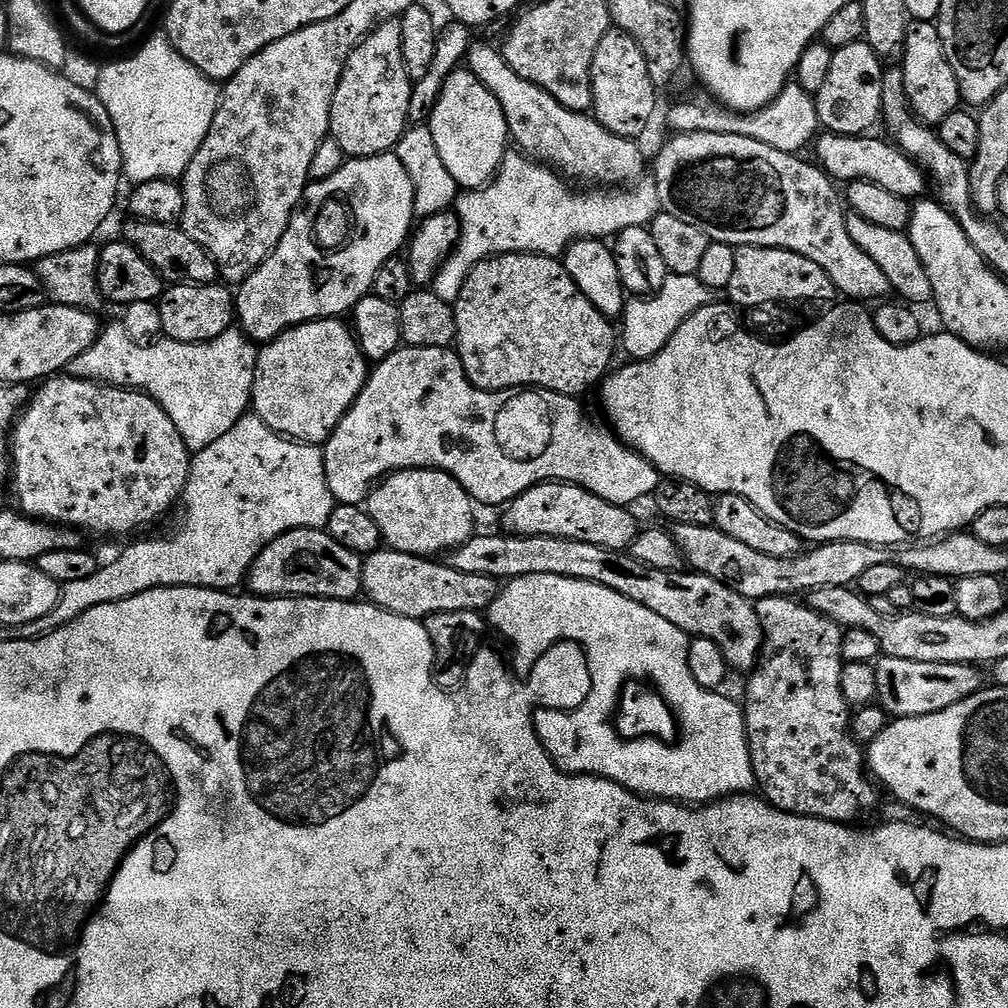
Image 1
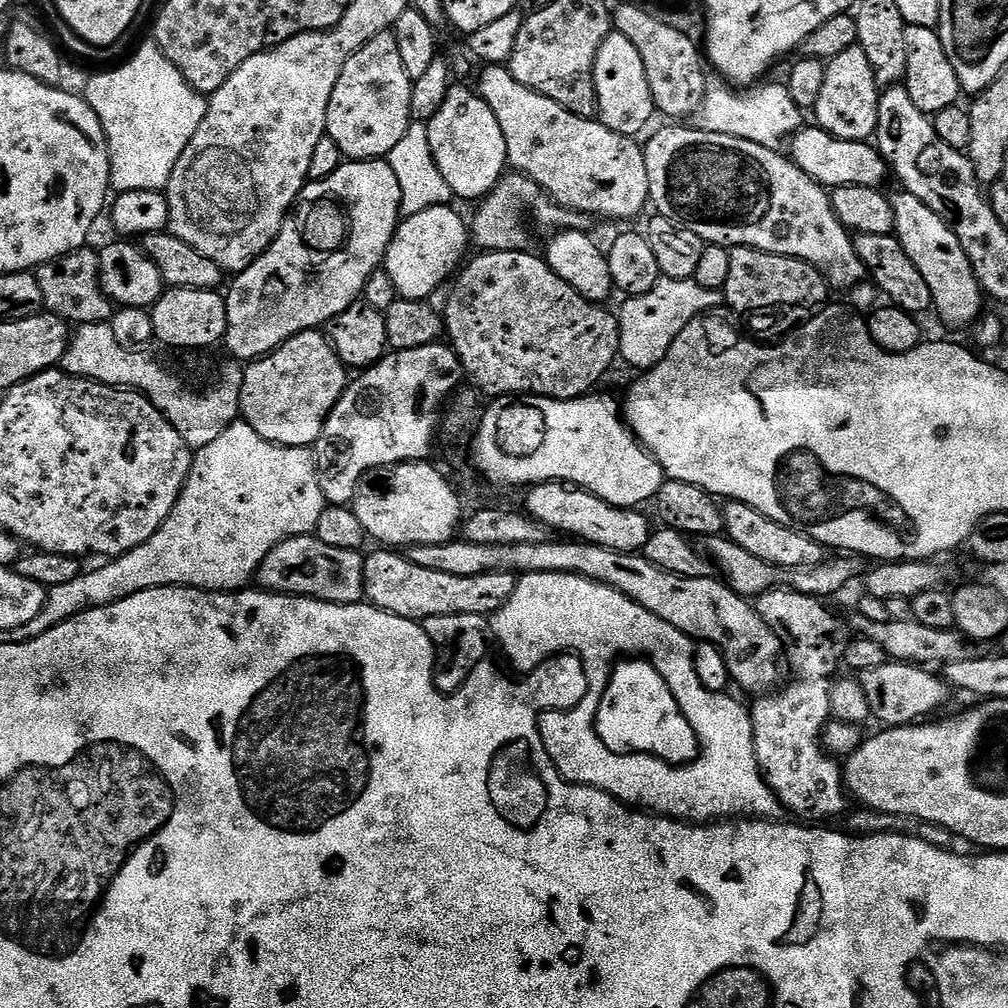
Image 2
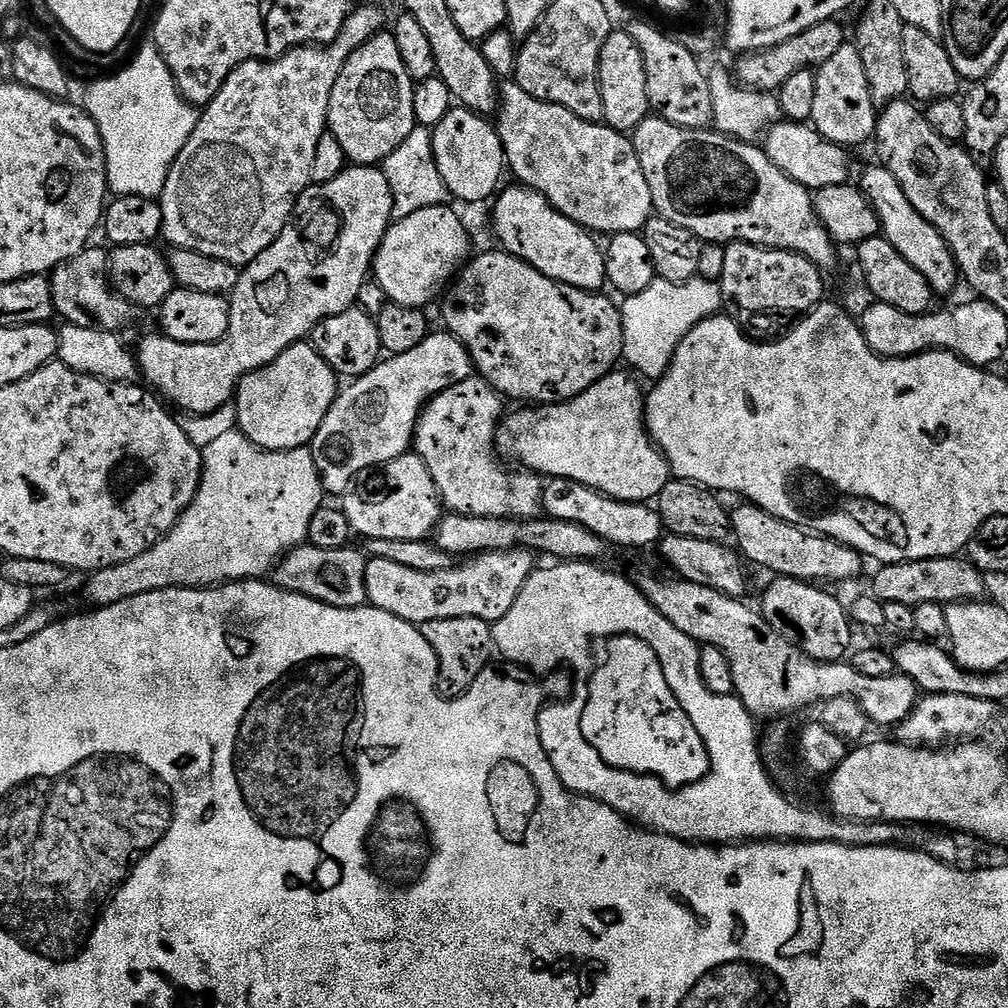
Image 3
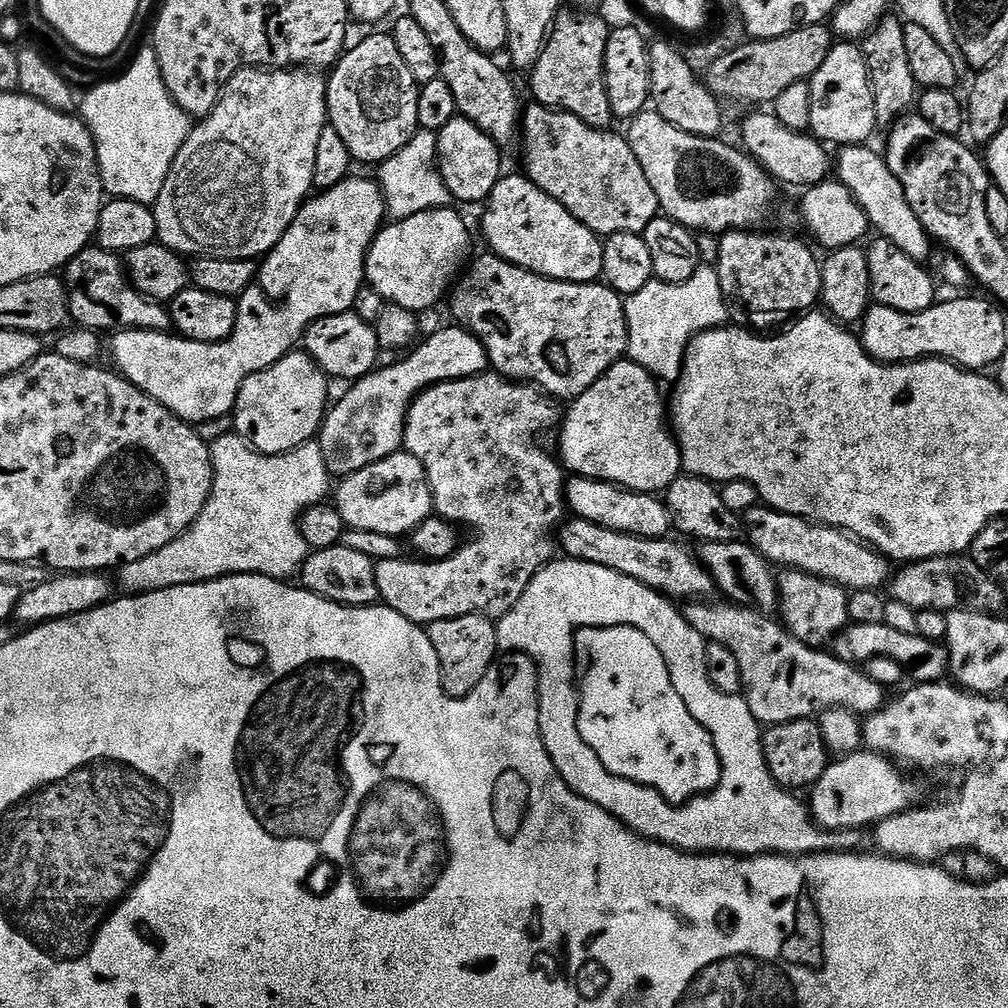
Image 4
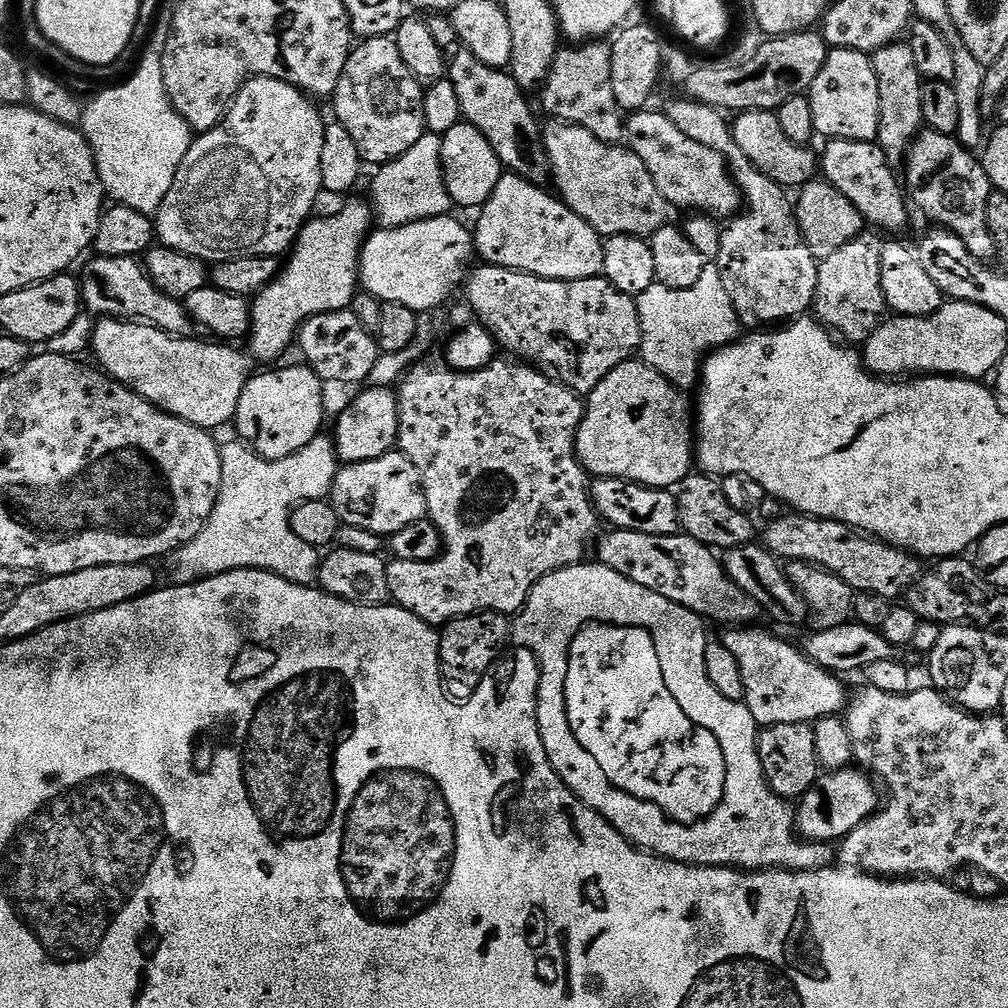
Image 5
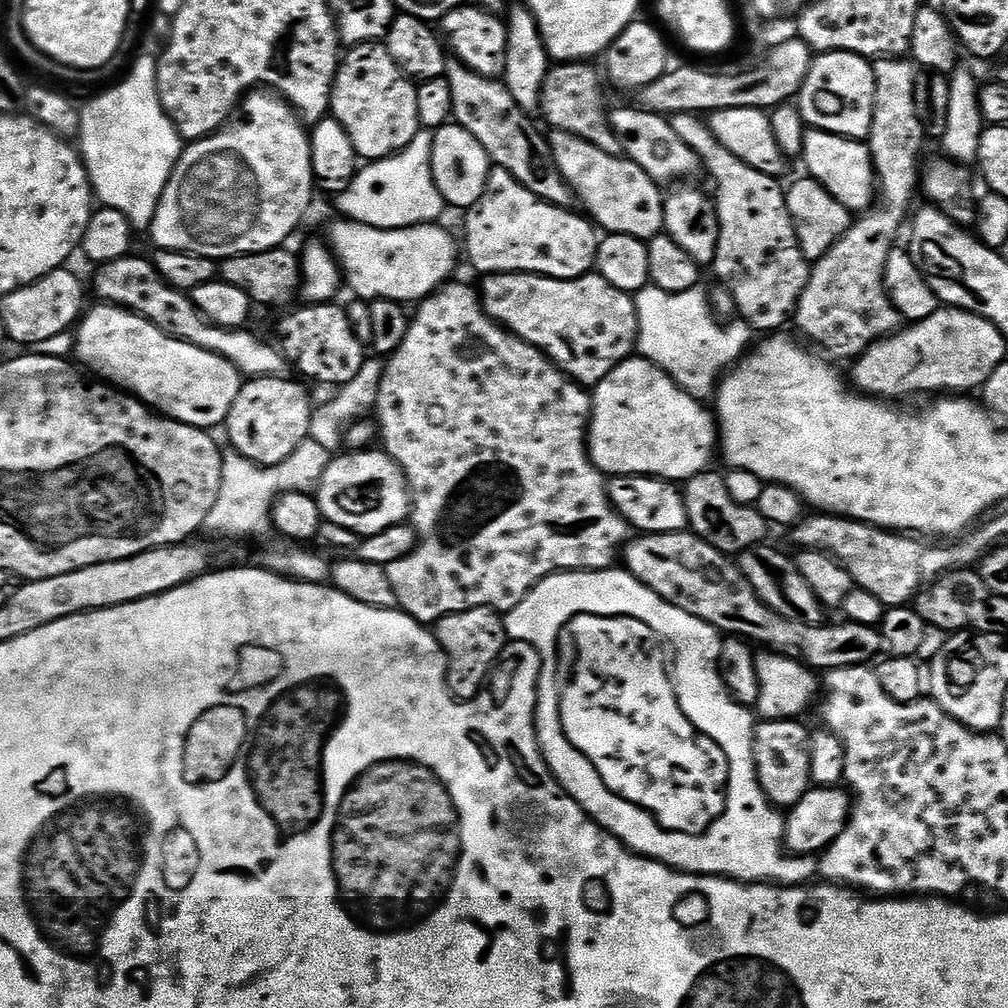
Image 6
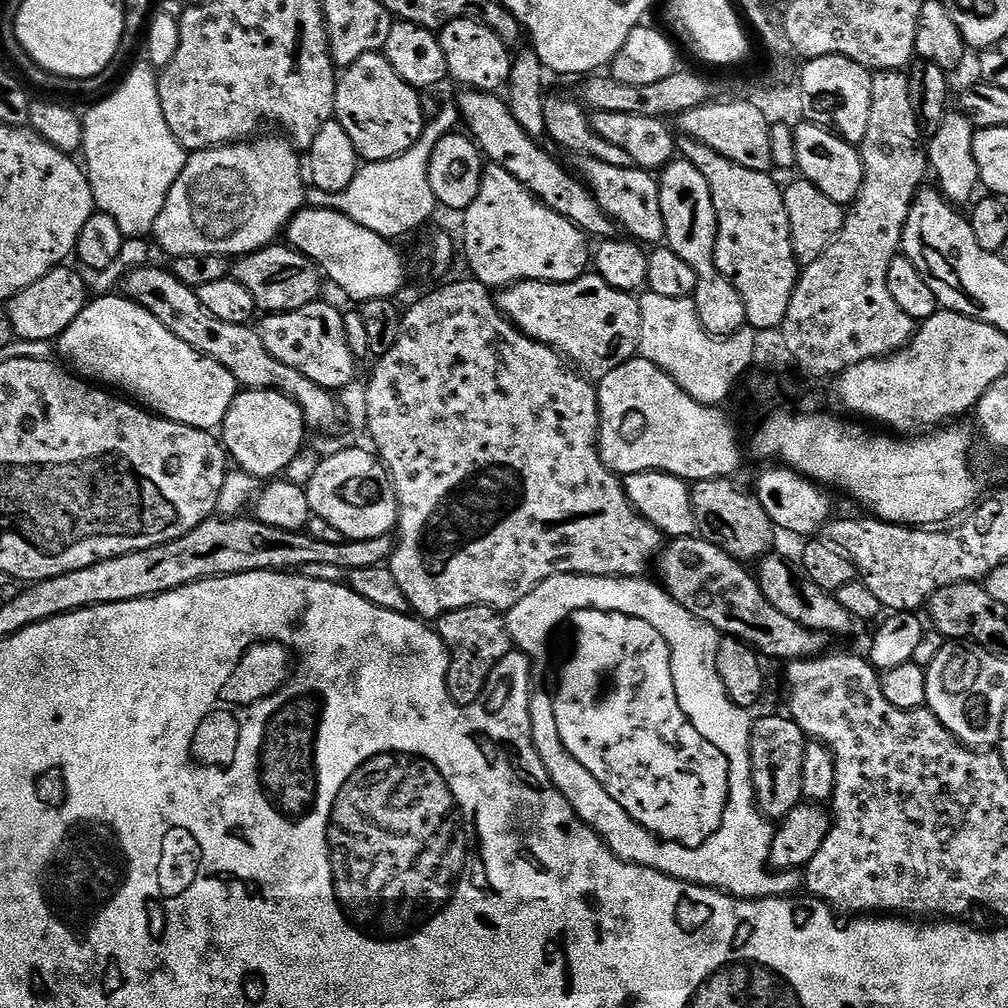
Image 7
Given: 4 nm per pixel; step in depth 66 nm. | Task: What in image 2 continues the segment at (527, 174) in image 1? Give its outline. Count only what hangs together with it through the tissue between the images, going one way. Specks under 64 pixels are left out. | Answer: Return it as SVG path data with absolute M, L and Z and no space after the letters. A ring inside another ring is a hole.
M512 170L501 179L500 183L479 201L476 217L470 220L470 236L477 249L485 252L514 252L525 247L524 215L532 212L532 216L540 224L551 230L584 230L590 224L589 217L583 212L571 212L557 204L544 189L539 188L528 176L521 176Z

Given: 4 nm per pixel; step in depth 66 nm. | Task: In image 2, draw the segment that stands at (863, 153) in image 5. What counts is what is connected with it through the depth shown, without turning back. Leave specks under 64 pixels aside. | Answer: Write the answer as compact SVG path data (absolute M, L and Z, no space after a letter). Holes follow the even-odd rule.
M896 190L896 193L891 193L890 199L896 215L894 235L900 241L902 250L906 250L906 258L910 258L910 262L914 262L914 266L918 266L918 274L922 274L922 278L926 278L926 286L930 286L934 312L940 315L942 323L949 324L952 328L964 328L967 324L975 325L985 311L985 309L983 310L984 304L980 301L982 289L978 278L972 272L970 258L966 258L966 250L962 250L962 242L958 242L954 230L941 216L934 214L930 210L930 206L926 206L926 202L914 198L914 194Z

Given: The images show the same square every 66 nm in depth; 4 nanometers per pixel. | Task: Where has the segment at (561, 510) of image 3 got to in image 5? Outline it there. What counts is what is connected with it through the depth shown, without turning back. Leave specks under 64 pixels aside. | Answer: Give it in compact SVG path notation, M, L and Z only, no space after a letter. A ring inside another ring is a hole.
M602 476L591 481L590 495L597 516L613 529L634 530L651 536L674 536L681 531L676 498L667 488L647 488L644 484Z

